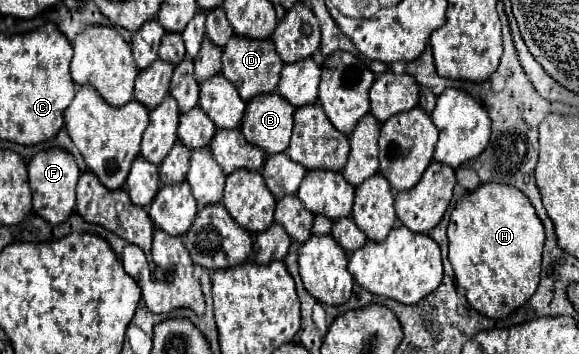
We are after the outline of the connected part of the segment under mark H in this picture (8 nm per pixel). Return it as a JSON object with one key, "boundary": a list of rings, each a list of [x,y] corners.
{"boundary":[[[484,183],[454,207],[448,225],[448,257],[458,287],[482,315],[504,319],[536,291],[542,265],[544,225],[528,197],[500,183]]]}

